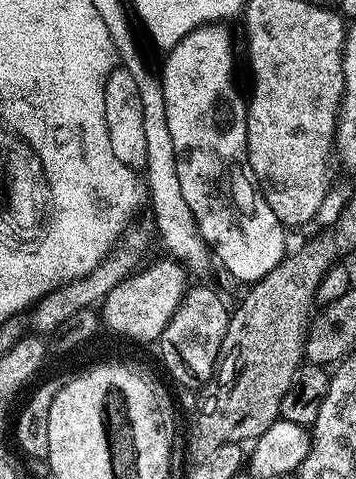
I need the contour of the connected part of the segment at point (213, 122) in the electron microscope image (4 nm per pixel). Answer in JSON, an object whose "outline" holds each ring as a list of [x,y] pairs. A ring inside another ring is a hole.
{"outline":[[[215,24],[208,27],[200,27],[185,36],[165,56],[165,68],[159,72],[161,87],[163,88],[163,100],[167,104],[167,128],[171,131],[171,148],[175,148],[175,168],[179,172],[179,188],[183,188],[183,200],[187,200],[187,208],[191,208],[193,219],[197,221],[197,233],[202,240],[211,247],[212,253],[225,265],[225,270],[233,278],[238,278],[244,284],[252,284],[260,278],[267,276],[282,260],[285,259],[287,247],[285,247],[286,227],[281,225],[280,220],[271,212],[267,200],[259,192],[259,183],[253,177],[253,170],[249,166],[249,153],[247,152],[247,120],[245,108],[247,105],[244,97],[237,95],[233,82],[229,79],[229,73],[233,70],[233,46],[229,43],[229,34],[223,30],[223,26]]]}

